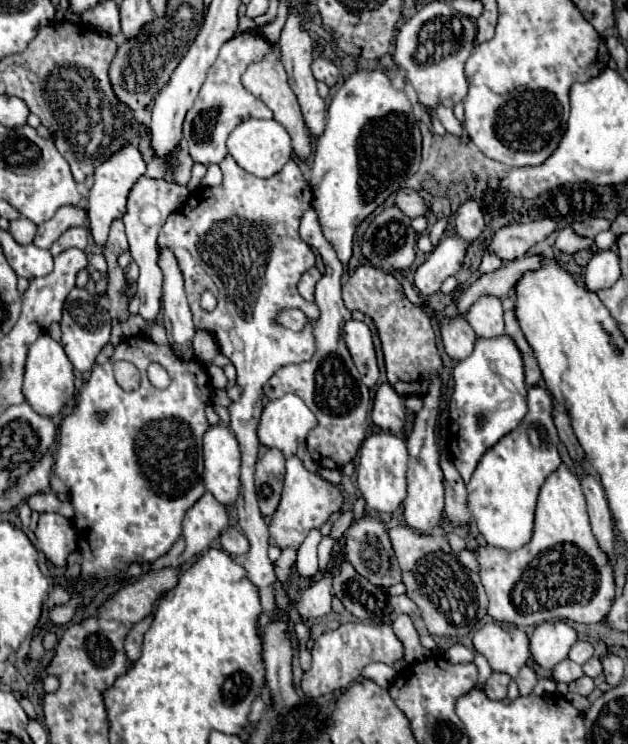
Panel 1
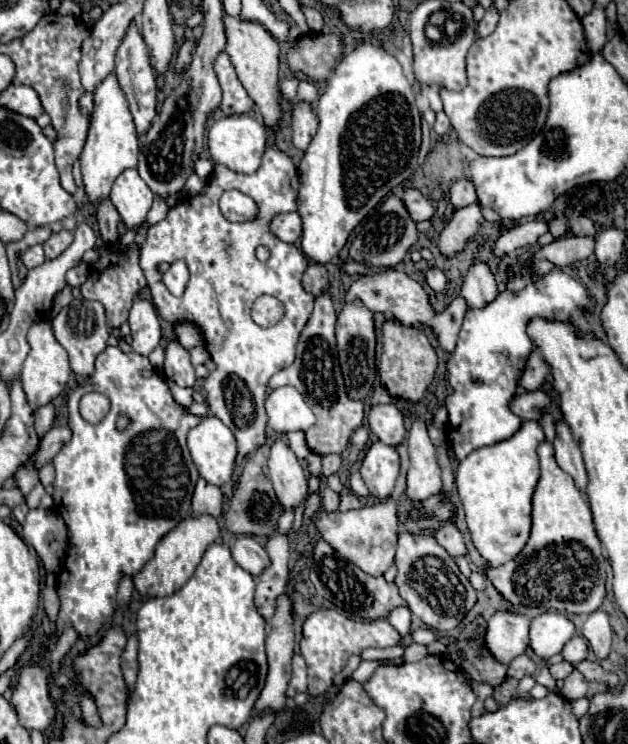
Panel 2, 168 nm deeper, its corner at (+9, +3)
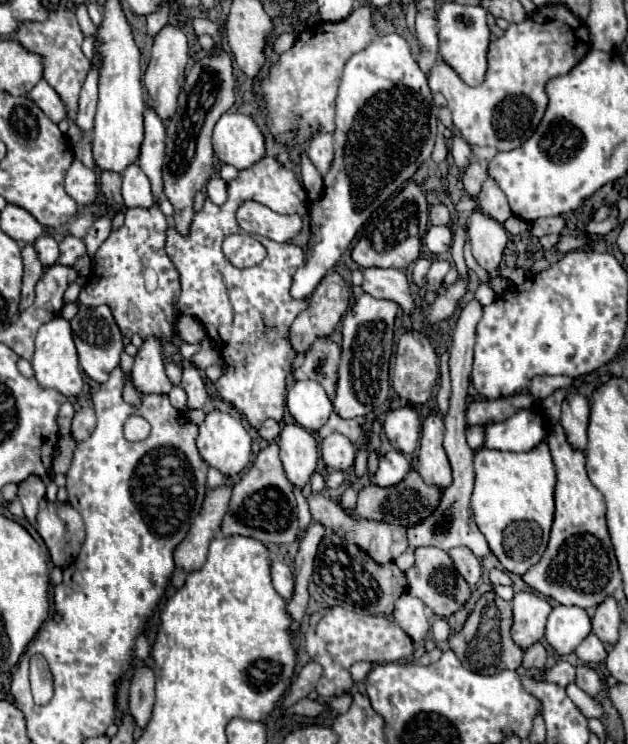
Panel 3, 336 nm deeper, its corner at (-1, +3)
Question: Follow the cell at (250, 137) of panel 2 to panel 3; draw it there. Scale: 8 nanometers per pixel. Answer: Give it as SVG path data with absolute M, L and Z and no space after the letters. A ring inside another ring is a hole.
M226 112L212 134L214 154L238 170L252 168L264 158L264 134L258 124L240 112Z

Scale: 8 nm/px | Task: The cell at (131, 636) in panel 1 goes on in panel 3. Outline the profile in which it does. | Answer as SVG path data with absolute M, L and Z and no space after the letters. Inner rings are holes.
M146 664L134 668L134 676L130 682L130 714L134 716L140 728L150 720L150 712L154 706L154 672Z

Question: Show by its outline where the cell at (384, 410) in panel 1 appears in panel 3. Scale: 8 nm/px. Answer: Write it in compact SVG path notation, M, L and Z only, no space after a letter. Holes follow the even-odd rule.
M410 406L390 410L384 420L384 432L394 450L412 454L420 440L420 418L416 410Z

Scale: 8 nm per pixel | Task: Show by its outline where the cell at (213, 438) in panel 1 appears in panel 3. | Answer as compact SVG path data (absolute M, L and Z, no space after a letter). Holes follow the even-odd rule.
M212 410L206 416L206 420L200 424L200 434L198 434L196 446L198 446L200 456L208 462L208 466L220 470L228 478L238 476L248 466L250 456L252 456L252 440L248 436L246 428L242 426L242 422L220 410Z

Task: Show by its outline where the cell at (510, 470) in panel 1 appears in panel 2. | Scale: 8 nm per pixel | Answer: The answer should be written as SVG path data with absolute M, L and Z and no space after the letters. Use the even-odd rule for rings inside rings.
M524 422L508 440L478 448L468 454L456 470L456 486L464 504L472 542L488 566L500 566L516 558L530 536L532 494L540 478L536 448L544 440L538 422Z

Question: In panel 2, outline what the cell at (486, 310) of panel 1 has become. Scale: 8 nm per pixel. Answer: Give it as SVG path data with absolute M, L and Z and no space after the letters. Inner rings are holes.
M482 260L472 262L468 268L468 274L462 284L462 296L468 302L468 308L482 308L488 302L492 302L498 294L496 278L490 270L490 266Z

